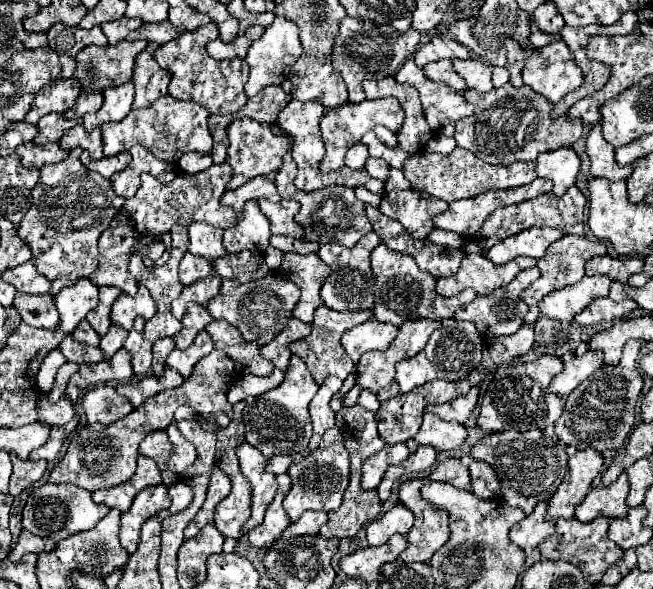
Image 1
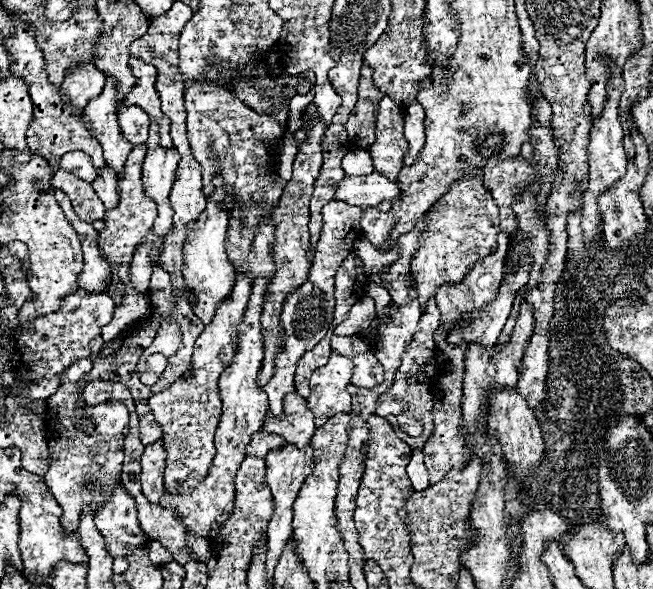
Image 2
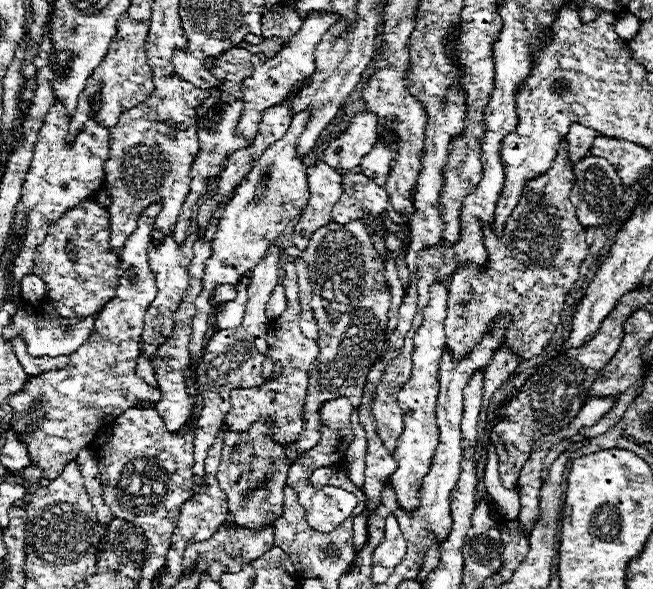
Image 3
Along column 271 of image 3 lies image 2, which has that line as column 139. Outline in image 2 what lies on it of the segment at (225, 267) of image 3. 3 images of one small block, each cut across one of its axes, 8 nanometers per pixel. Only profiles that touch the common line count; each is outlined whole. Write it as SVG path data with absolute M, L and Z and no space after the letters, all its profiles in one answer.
M140 144L136 148L132 148L132 152L128 154L128 160L126 160L126 168L124 168L124 174L118 178L118 192L120 192L120 204L114 208L114 210L106 210L106 216L104 216L104 222L106 222L106 228L100 232L100 248L104 252L104 258L108 262L114 262L114 264L130 264L132 262L132 256L136 252L136 248L140 244L144 244L142 240L148 238L150 234L150 228L152 228L152 222L156 220L156 206L154 202L144 194L144 188L142 188L142 160L146 156L146 146Z

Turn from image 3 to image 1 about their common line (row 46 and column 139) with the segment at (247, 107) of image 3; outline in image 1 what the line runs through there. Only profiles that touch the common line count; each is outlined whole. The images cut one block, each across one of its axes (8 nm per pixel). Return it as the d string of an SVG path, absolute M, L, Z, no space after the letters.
M138 284L138 292L134 296L120 294L112 306L112 324L118 324L126 330L132 328L138 316L150 320L156 314L156 304L146 286Z

